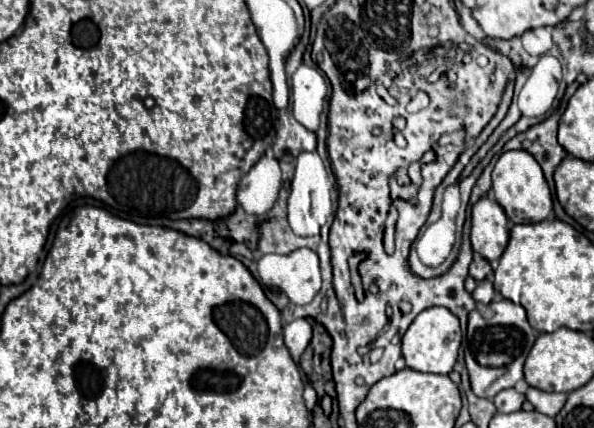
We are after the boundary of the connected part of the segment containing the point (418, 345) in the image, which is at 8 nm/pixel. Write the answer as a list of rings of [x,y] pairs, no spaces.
[[[429,307],[413,319],[407,333],[403,335],[403,359],[407,361],[409,369],[421,373],[449,375],[457,361],[459,345],[461,345],[459,319],[445,307]]]

